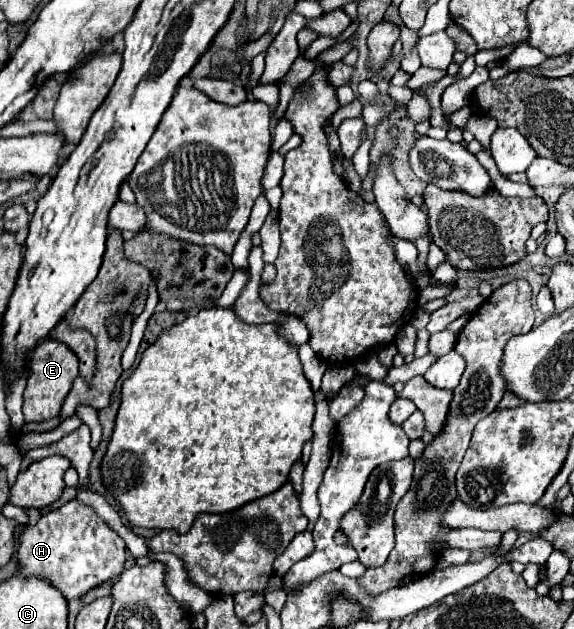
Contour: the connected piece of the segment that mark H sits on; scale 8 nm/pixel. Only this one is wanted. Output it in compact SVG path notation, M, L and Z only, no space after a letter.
M71 500L57 510L43 514L35 524L27 524L19 536L17 548L19 572L23 576L37 576L47 580L49 584L59 588L67 600L79 600L99 584L119 578L119 574L125 570L123 566L125 566L125 542L91 508L79 504L77 500Z

